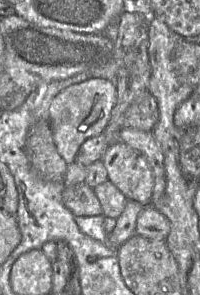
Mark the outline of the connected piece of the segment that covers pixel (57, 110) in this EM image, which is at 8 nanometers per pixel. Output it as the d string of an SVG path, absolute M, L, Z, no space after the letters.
M89 78L71 85L53 98L49 107L49 121L57 151L67 165L75 161L83 142L103 133L116 99L114 80L103 78Z

